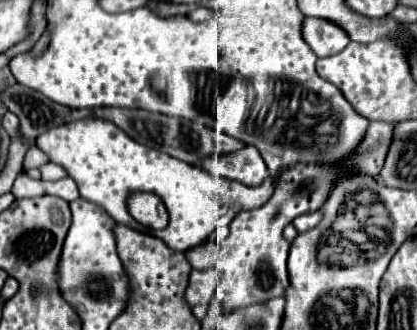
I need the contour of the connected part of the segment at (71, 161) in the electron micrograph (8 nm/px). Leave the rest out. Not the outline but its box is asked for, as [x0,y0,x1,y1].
[37,118,273,252]

